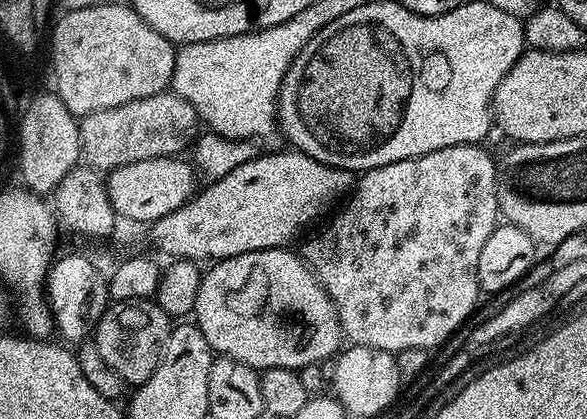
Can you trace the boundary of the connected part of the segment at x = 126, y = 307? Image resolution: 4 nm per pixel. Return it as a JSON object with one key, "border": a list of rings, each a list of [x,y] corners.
{"border":[[[157,301],[114,302],[107,305],[92,331],[92,341],[104,364],[122,378],[123,383],[137,388],[156,372],[172,329],[172,319],[158,307]]]}

